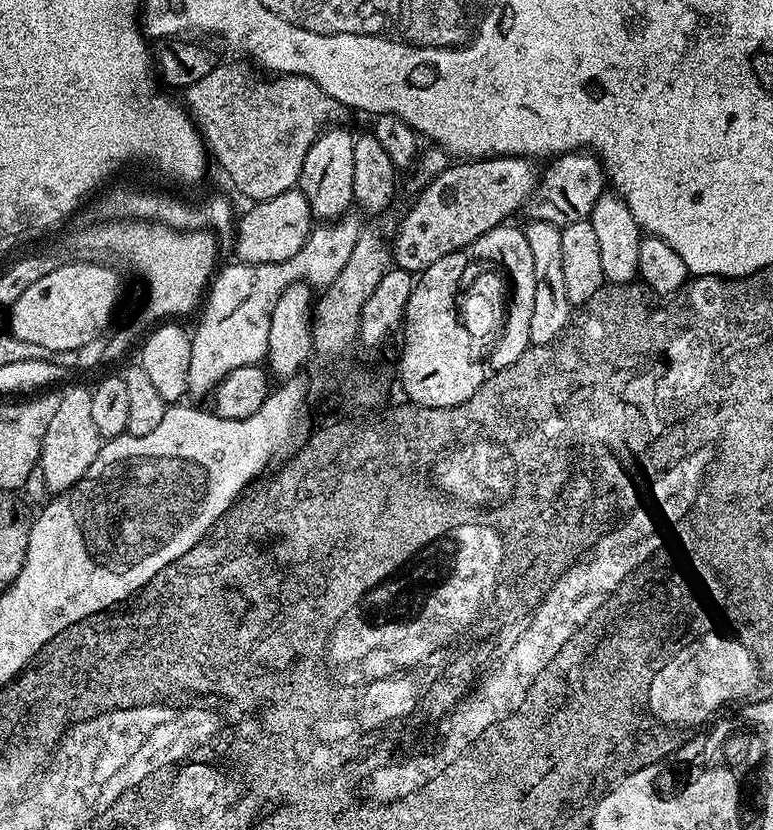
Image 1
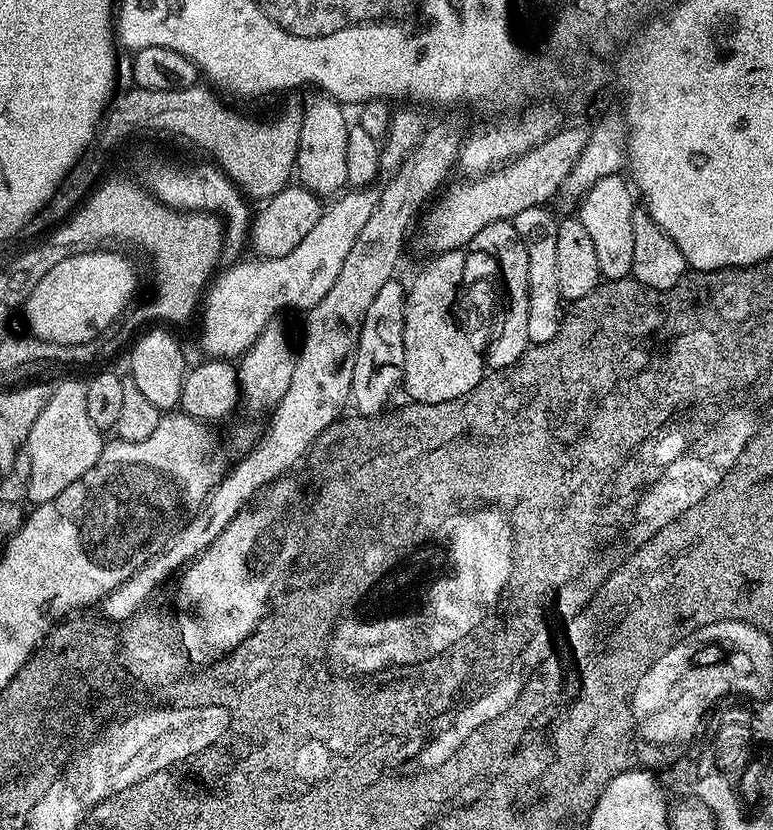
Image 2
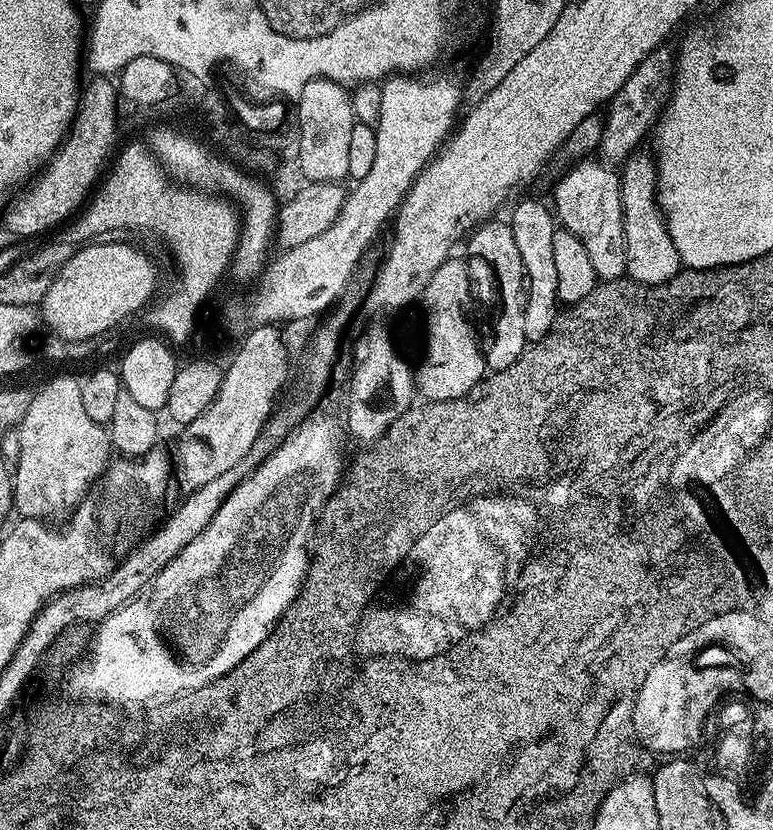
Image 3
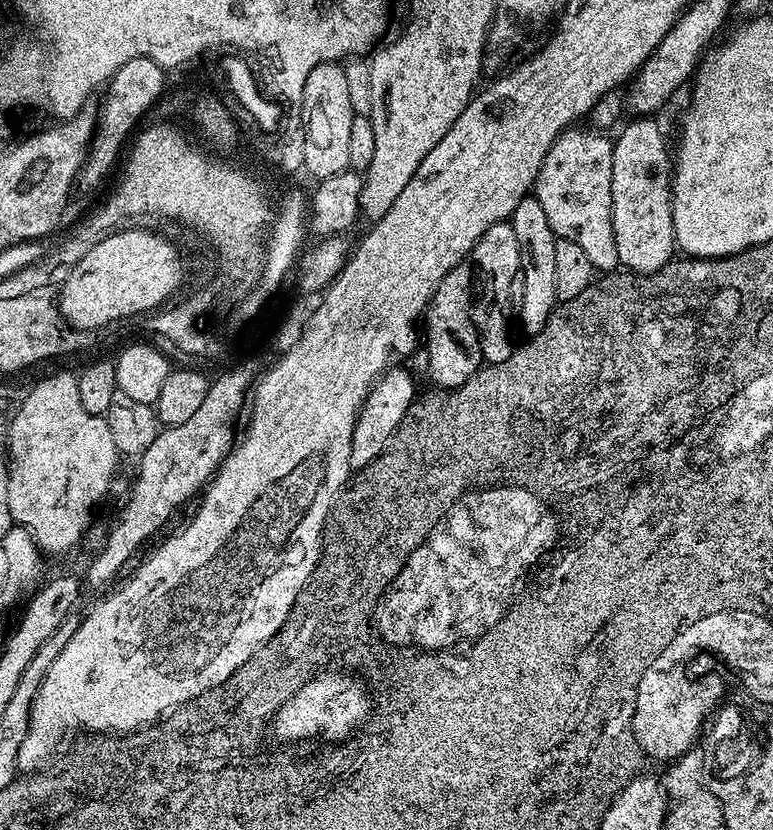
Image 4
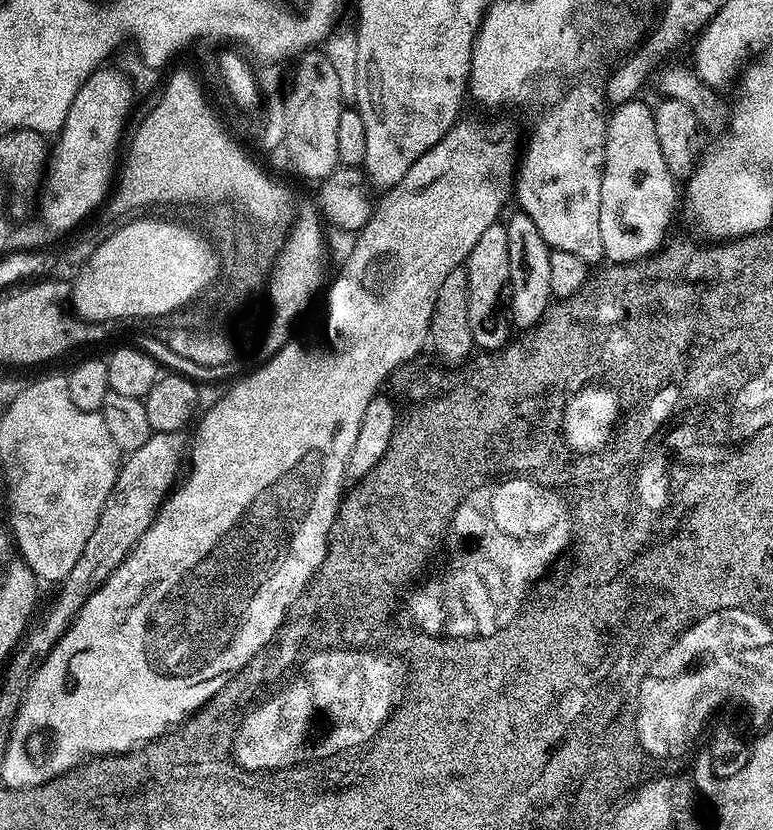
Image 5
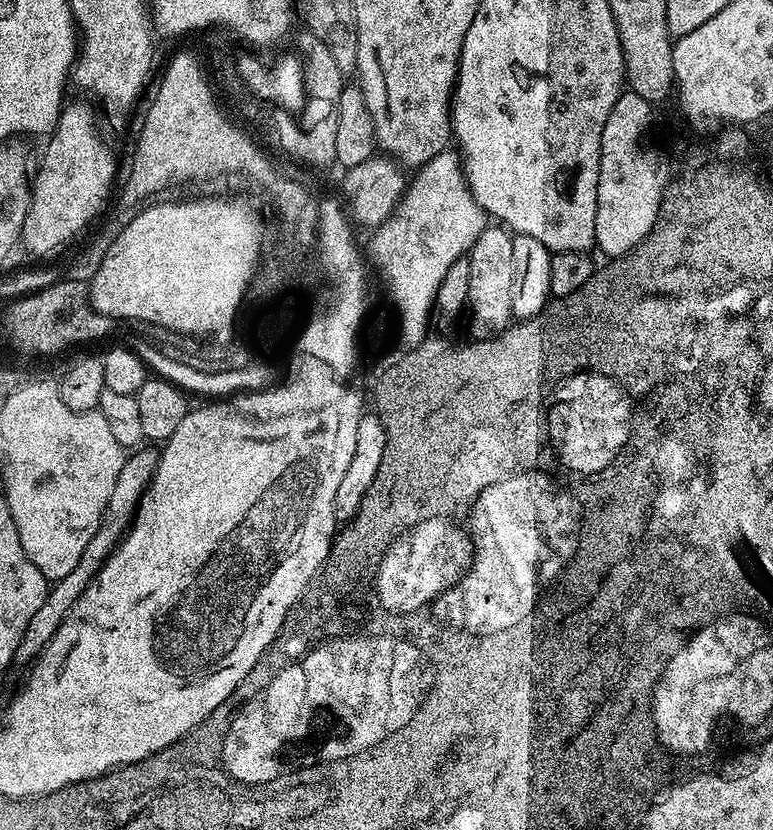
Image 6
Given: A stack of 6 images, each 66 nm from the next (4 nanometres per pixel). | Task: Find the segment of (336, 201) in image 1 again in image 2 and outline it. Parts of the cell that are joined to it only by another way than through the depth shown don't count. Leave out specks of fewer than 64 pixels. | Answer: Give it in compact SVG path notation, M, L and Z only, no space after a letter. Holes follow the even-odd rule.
M316 94L316 97L308 105L305 103L302 108L304 122L300 149L296 159L298 180L300 176L299 183L321 198L335 197L348 184L346 138L350 120L344 117L343 110L345 111L337 101L327 94Z

